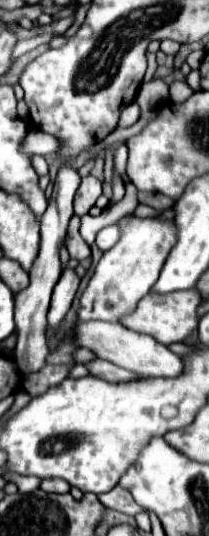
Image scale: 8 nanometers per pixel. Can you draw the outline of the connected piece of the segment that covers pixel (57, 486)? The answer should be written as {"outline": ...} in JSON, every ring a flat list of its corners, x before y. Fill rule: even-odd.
{"outline":[[45,478,45,480,41,480,41,488,43,488,45,492,65,494,65,492,69,492,71,486,69,486,65,480,59,480,59,478]]}

